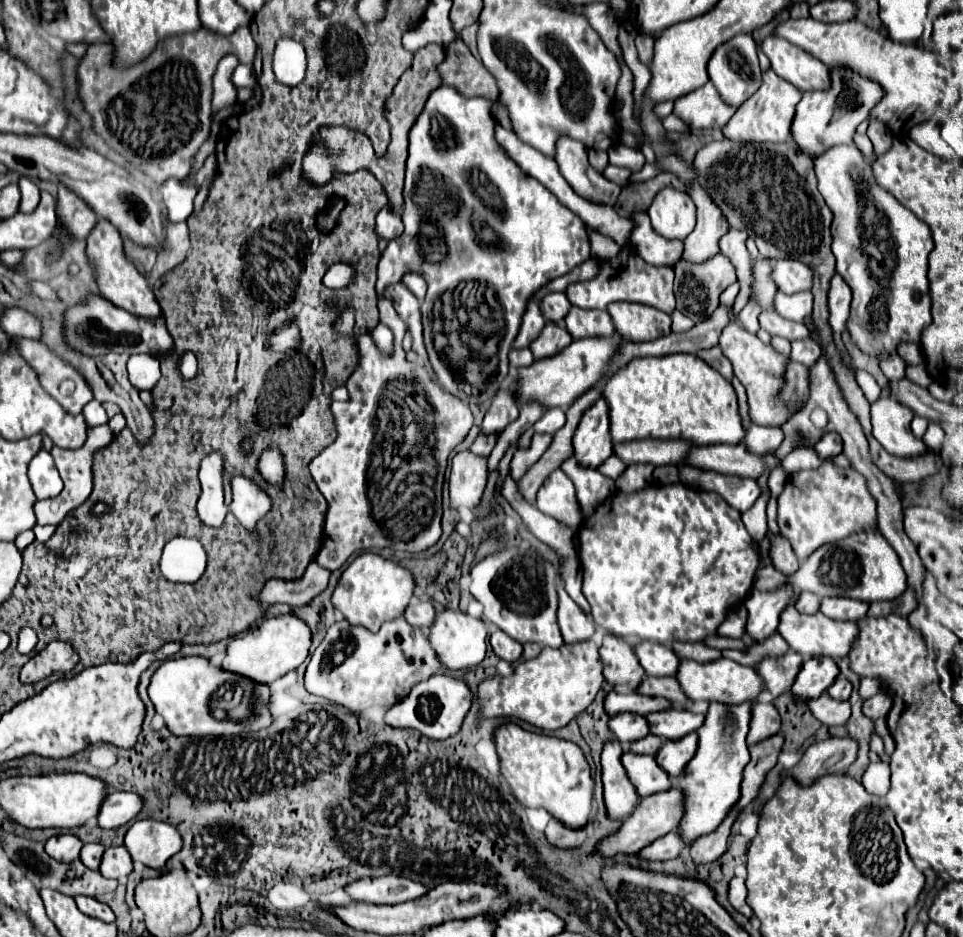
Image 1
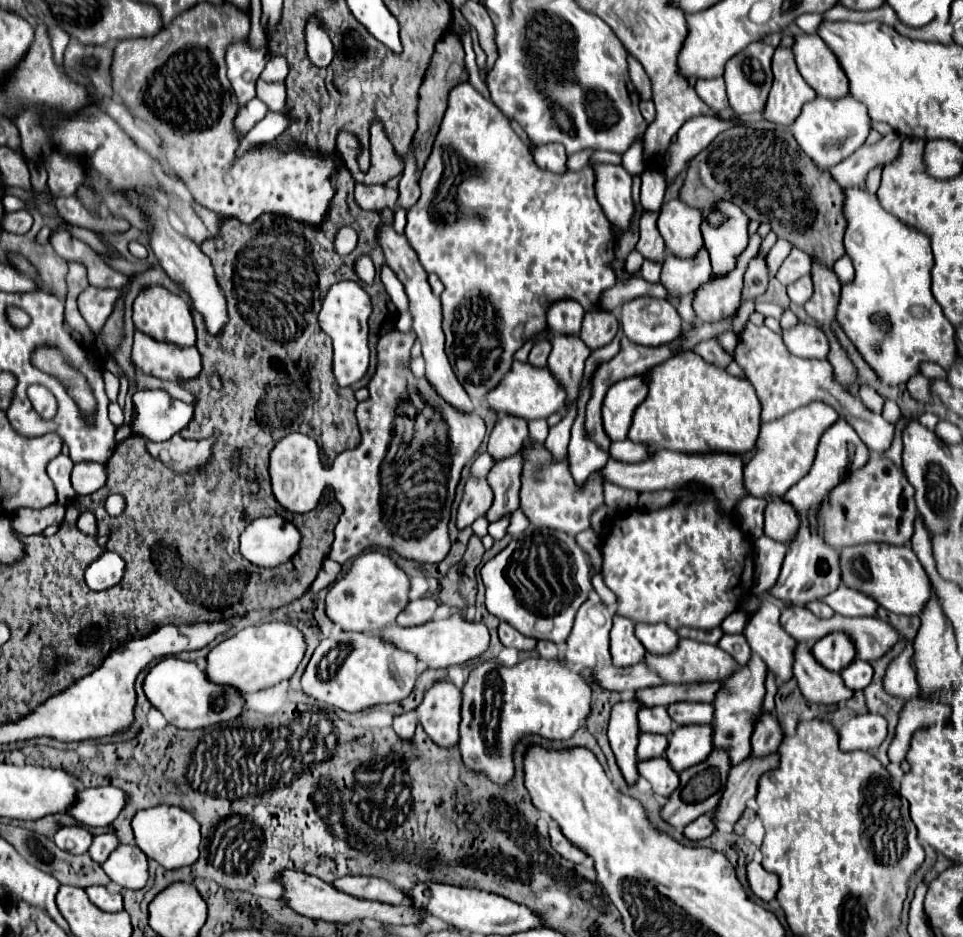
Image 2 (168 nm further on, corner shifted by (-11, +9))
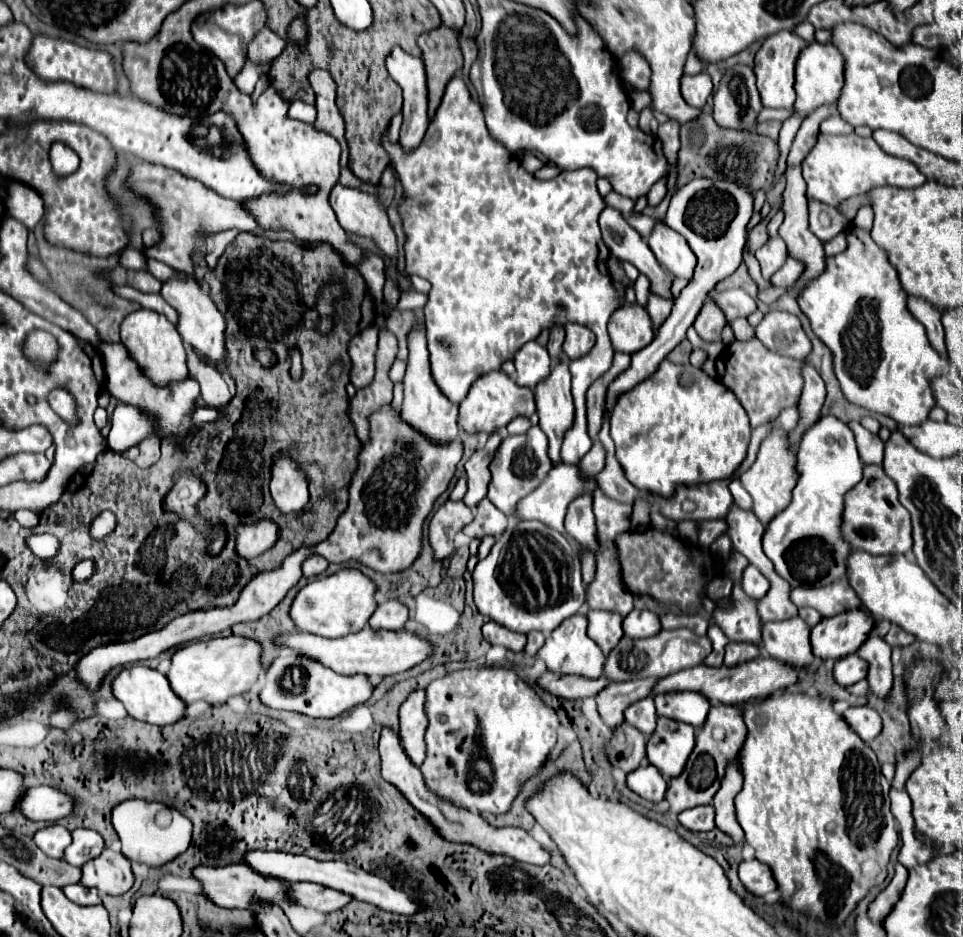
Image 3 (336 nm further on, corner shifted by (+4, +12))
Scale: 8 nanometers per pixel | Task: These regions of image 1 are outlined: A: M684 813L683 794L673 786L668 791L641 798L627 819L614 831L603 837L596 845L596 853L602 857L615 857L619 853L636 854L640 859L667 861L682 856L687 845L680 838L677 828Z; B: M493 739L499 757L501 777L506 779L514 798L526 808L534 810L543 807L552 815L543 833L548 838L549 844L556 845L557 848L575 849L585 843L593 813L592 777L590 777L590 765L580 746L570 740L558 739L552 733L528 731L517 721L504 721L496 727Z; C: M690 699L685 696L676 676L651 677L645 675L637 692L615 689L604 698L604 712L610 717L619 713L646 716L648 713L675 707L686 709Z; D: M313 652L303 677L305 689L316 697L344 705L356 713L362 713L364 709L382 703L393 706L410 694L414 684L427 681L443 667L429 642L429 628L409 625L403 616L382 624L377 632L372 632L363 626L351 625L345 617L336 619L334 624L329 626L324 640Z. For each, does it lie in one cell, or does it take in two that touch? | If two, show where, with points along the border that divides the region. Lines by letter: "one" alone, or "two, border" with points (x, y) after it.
A: two, border (676, 830), (670, 830), (666, 834), (654, 839), (642, 847), (636, 854)
B: two, border (552, 816), (567, 826), (574, 828), (583, 827), (590, 822)
C: two, border (637, 692), (661, 696), (671, 705)
D: one

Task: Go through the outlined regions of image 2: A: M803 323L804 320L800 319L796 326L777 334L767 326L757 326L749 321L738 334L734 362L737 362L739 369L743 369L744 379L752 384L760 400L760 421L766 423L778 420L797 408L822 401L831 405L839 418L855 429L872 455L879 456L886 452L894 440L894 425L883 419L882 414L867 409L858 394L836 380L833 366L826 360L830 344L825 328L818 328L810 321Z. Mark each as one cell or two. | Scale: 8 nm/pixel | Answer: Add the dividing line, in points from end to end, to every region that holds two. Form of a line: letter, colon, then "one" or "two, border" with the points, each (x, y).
A: two, border (780, 334), (784, 345), (794, 355), (825, 359)

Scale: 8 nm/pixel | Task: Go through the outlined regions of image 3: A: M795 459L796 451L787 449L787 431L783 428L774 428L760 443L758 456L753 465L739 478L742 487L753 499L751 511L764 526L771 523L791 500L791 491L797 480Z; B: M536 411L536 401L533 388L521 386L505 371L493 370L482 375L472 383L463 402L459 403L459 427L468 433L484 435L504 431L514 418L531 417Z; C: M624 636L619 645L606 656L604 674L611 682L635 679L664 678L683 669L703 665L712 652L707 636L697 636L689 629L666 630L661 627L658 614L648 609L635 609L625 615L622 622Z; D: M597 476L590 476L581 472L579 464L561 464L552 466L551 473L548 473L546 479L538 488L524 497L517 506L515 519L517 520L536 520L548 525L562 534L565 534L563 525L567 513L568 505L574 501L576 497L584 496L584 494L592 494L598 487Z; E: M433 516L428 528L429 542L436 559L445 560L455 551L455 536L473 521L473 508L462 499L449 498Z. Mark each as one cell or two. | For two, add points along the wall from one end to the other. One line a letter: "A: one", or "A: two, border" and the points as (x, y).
A: one
B: one
C: two, border (662, 630), (653, 636), (645, 638), (624, 636)
D: one
E: one

